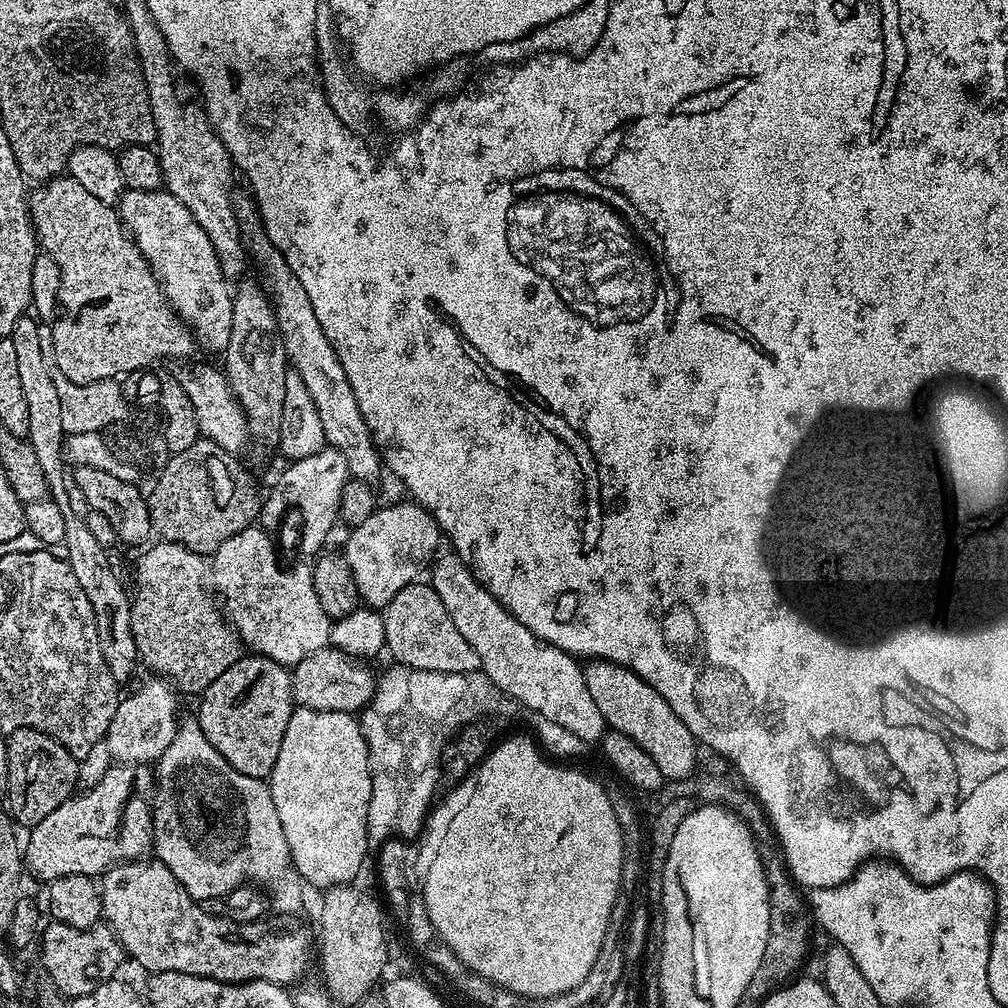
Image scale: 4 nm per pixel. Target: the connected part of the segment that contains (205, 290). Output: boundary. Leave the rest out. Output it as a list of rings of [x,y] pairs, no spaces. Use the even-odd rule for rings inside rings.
[[[130,188],[125,191],[122,200],[118,208],[120,221],[152,267],[153,276],[172,276],[172,272],[176,272],[176,276],[192,276],[192,272],[200,272],[200,276],[204,276],[204,280],[196,280],[196,284],[184,284],[184,288],[180,288],[180,284],[168,284],[168,280],[162,281],[160,290],[168,305],[179,312],[180,300],[184,300],[184,304],[192,300],[192,312],[204,312],[200,304],[212,304],[212,292],[216,292],[216,296],[224,300],[224,312],[220,312],[220,316],[224,316],[224,324],[228,324],[228,303],[232,301],[233,293],[224,296],[230,284],[222,274],[218,254],[214,254],[214,246],[210,246],[210,238],[206,238],[206,230],[172,232],[172,228],[156,228],[156,224],[192,224],[194,214],[190,214],[190,210],[186,210],[186,206],[182,206],[182,202],[178,202],[178,198],[166,190],[146,192]],[[200,252],[204,252],[204,256],[200,256]],[[196,260],[200,260],[200,264],[196,264]]]

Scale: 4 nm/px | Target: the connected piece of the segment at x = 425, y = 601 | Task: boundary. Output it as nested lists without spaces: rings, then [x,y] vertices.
[[[417,582],[407,584],[382,609],[384,617],[384,643],[387,655],[392,655],[397,665],[414,670],[430,670],[446,674],[462,674],[463,672],[481,671],[478,654],[474,654],[474,646],[458,634],[458,626],[450,622],[450,614],[446,614],[446,606],[442,606],[442,598],[438,598],[431,583]]]

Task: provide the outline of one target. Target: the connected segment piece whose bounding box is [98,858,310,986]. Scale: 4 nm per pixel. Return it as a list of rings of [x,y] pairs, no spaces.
[[[141,858],[129,860],[127,863],[120,863],[109,868],[107,872],[99,877],[98,887],[100,889],[100,906],[102,909],[103,919],[106,921],[112,933],[116,935],[120,942],[121,948],[129,957],[132,956],[148,971],[148,974],[158,972],[181,972],[182,974],[194,974],[195,976],[205,976],[211,980],[221,980],[224,984],[244,984],[247,980],[269,980],[272,984],[281,986],[292,986],[292,983],[303,974],[308,968],[308,950],[310,948],[310,940],[307,932],[300,926],[296,918],[288,914],[273,915],[273,920],[269,918],[261,918],[255,920],[252,924],[239,924],[227,918],[211,916],[200,909],[199,903],[192,899],[190,893],[181,888],[178,878],[174,878],[174,874],[170,874],[170,870],[163,862],[155,858]]]

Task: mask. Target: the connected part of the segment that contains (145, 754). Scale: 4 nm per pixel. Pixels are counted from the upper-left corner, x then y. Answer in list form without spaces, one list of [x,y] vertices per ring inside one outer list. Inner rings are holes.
[[[152,678],[149,684],[141,686],[121,699],[114,710],[114,718],[108,727],[108,749],[113,761],[124,766],[151,765],[174,742],[174,734],[178,727],[176,716],[176,696],[171,683],[160,678]]]

